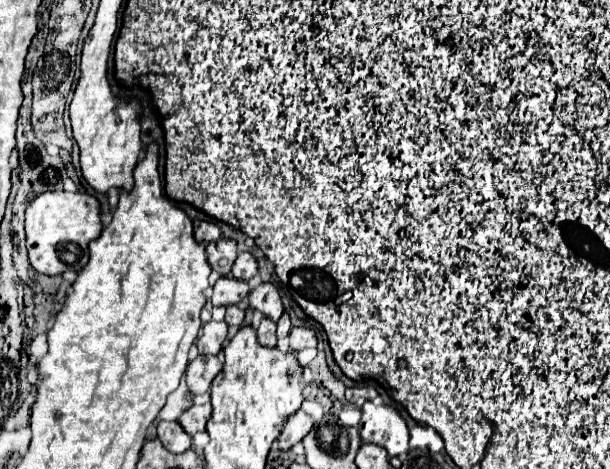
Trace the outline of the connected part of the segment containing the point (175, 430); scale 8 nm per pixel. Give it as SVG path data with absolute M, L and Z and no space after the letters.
M174 420L174 422L160 422L158 424L158 438L170 452L184 452L190 448L192 438L184 428Z

